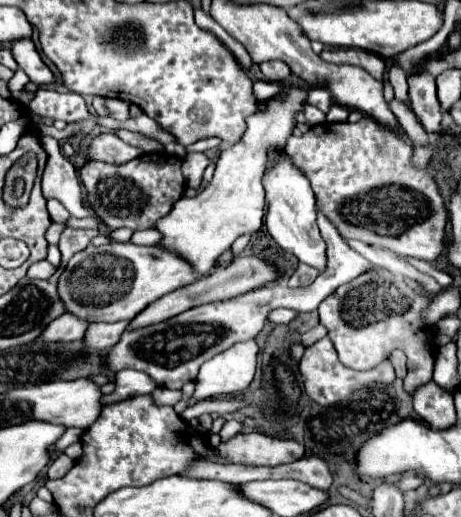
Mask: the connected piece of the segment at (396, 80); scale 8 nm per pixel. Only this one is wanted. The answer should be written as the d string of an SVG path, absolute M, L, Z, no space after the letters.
M397 65L391 67L389 81L391 81L393 89L395 89L395 99L397 101L403 101L409 107L411 103L409 103L409 95L407 95L407 77L405 77L405 73Z

